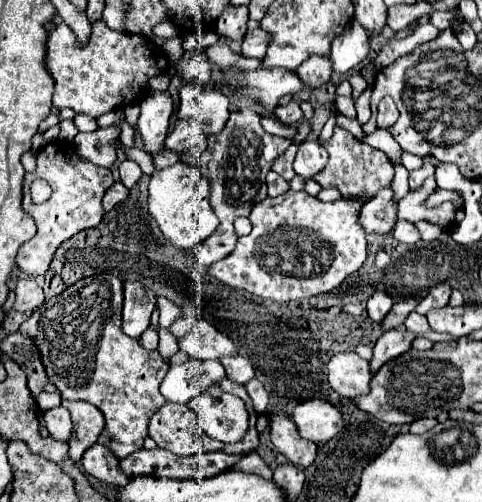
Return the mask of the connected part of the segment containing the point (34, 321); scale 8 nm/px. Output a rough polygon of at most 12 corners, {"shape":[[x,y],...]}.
{"shape":[[83,278],[19,326],[97,442],[143,446],[169,364],[123,334],[123,282]]}

